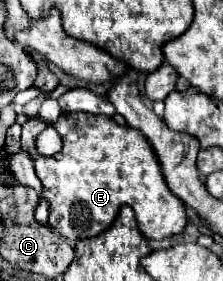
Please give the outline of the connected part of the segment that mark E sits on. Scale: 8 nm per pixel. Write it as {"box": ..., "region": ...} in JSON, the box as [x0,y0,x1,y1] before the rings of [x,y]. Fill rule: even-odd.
{"box":[21,113,187,241],"region":[[[61,113],[53,127],[63,139],[63,151],[53,157],[43,157],[35,149],[35,137],[45,125],[41,119],[31,117],[23,125],[21,149],[33,159],[35,173],[43,183],[43,197],[49,201],[47,225],[51,229],[69,241],[97,237],[115,221],[119,209],[129,205],[147,239],[165,239],[183,233],[187,225],[185,205],[165,187],[153,149],[149,149],[149,141],[145,141],[137,129],[117,125],[107,115]]]}

